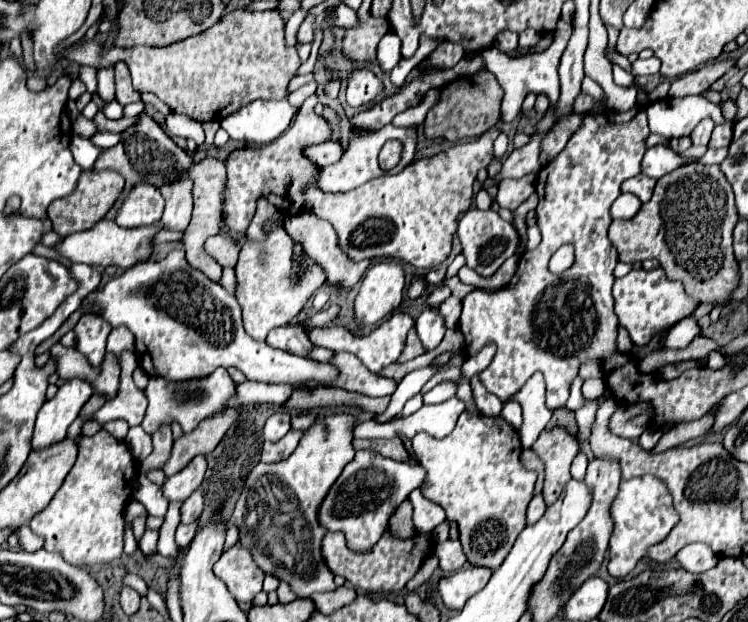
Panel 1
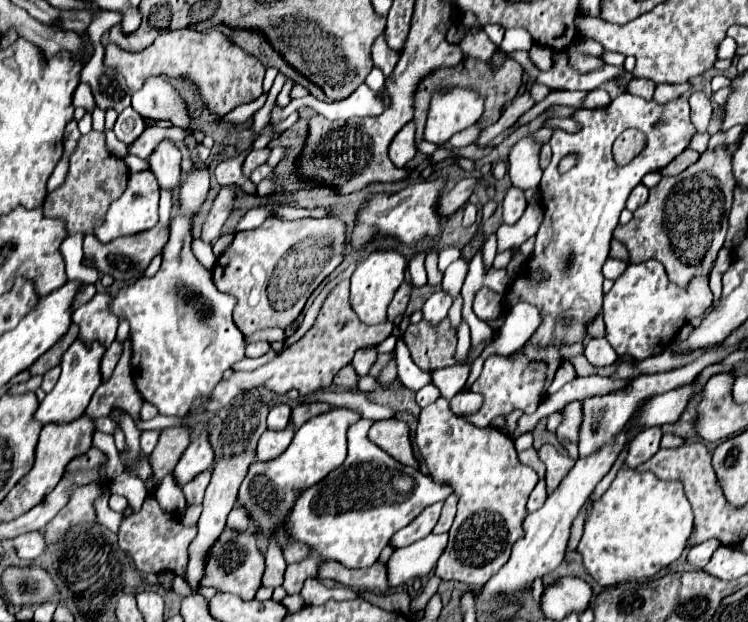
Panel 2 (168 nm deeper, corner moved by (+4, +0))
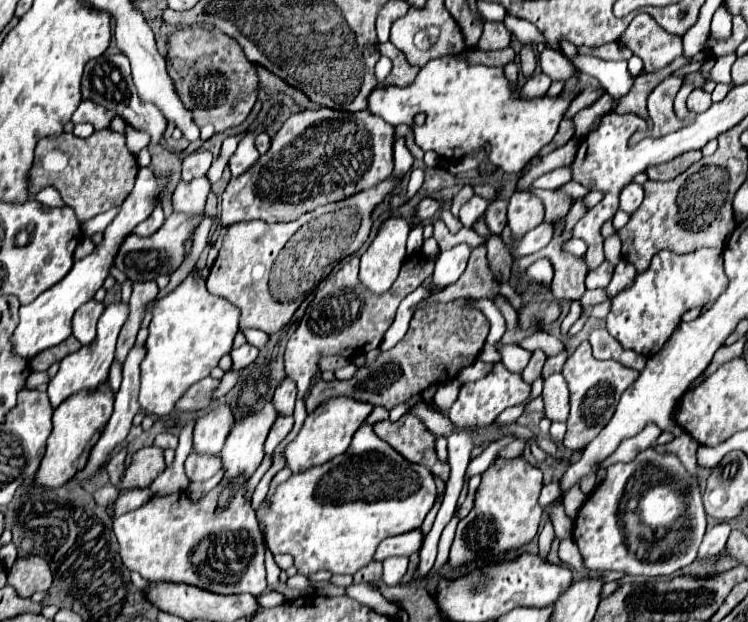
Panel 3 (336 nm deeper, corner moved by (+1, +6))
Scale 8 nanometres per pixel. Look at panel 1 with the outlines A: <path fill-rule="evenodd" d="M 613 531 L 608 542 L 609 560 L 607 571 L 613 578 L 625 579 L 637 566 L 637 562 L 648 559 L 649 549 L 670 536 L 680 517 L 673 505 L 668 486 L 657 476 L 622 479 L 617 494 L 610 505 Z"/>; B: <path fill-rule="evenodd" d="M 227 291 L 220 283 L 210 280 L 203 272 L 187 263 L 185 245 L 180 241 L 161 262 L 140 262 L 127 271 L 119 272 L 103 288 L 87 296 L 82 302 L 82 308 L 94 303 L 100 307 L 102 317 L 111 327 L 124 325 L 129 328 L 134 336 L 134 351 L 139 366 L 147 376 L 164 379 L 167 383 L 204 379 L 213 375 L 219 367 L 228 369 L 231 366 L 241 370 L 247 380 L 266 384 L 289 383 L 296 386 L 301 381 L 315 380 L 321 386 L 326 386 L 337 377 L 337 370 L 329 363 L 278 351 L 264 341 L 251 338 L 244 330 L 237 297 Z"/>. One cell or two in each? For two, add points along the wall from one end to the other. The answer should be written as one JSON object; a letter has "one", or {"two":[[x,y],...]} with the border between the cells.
{"A":"one","B":"one"}

